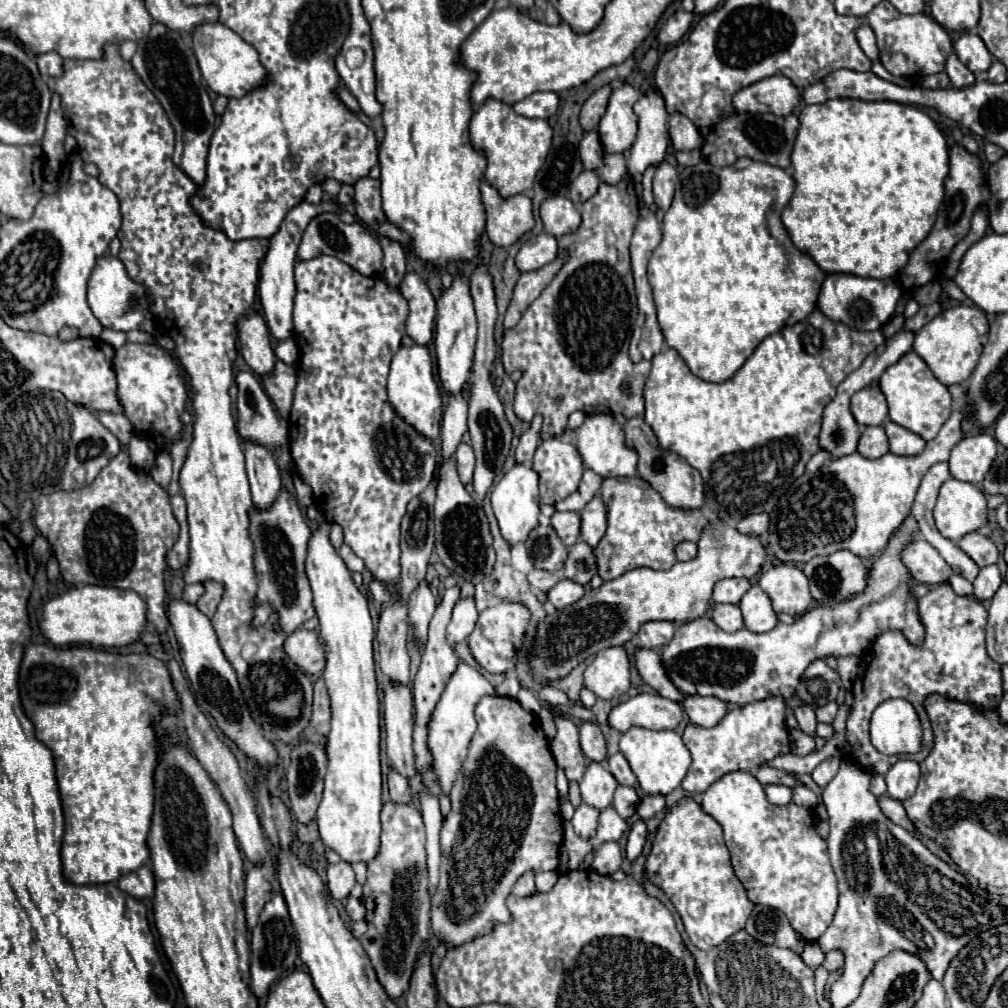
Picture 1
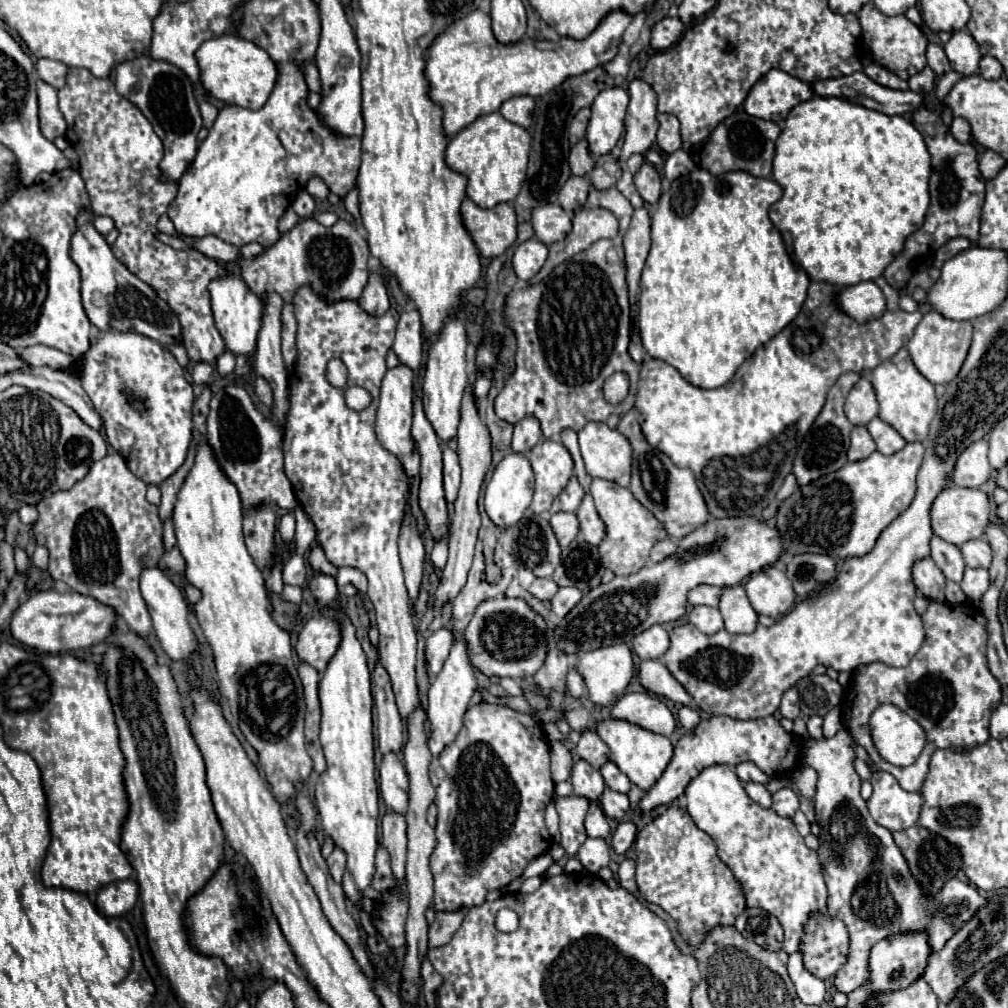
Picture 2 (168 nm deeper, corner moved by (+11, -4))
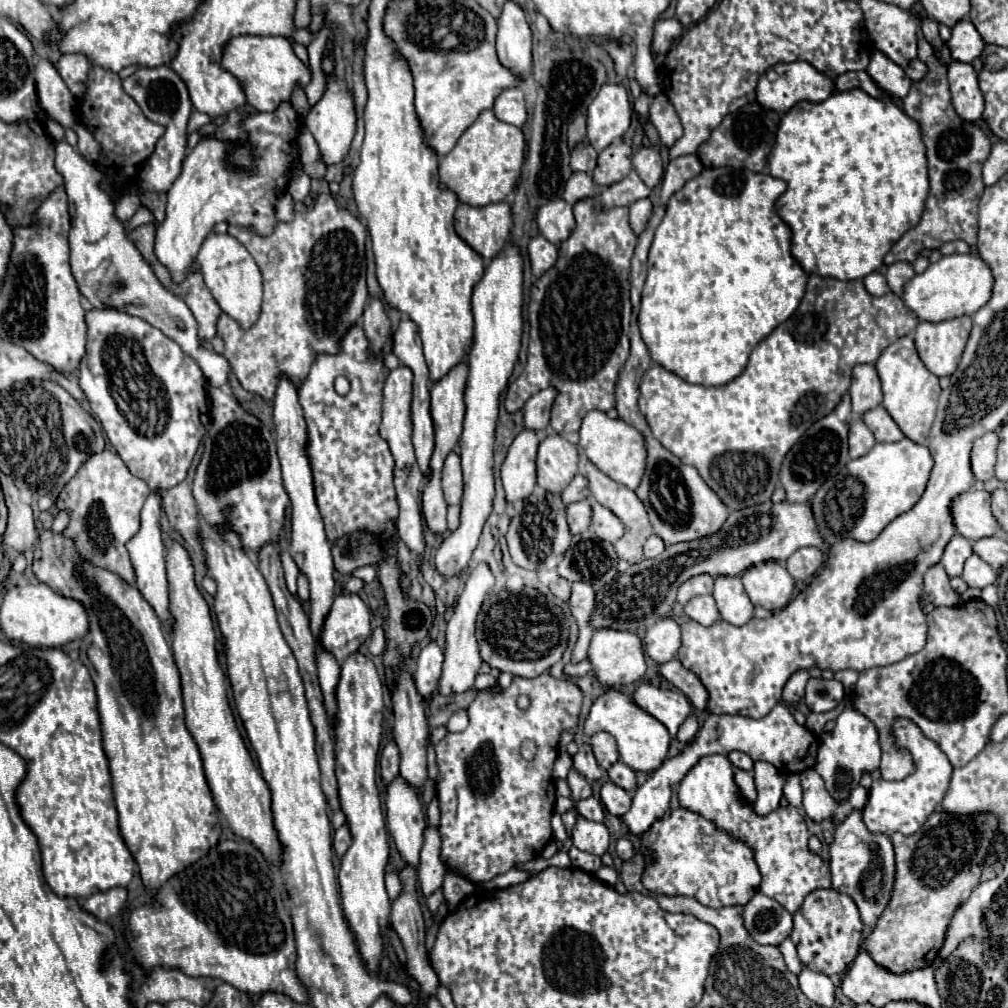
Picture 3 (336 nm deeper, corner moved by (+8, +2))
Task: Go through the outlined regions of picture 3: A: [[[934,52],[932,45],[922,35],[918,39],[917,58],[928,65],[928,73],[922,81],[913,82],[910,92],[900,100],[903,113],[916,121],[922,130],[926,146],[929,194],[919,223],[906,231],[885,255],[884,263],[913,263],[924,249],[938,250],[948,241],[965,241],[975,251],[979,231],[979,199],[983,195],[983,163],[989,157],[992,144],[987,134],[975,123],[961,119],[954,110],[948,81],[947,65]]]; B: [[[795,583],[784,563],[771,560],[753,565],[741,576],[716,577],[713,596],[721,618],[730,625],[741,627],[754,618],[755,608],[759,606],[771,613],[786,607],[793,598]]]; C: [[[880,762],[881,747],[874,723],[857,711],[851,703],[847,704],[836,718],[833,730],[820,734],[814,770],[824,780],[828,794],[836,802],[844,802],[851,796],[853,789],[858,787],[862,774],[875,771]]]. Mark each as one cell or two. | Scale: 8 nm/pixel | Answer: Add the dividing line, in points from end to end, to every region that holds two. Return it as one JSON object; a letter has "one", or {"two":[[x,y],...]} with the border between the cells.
{"A":"one","B":{"two":[[741,576],[743,589],[755,607]]},"C":"one"}

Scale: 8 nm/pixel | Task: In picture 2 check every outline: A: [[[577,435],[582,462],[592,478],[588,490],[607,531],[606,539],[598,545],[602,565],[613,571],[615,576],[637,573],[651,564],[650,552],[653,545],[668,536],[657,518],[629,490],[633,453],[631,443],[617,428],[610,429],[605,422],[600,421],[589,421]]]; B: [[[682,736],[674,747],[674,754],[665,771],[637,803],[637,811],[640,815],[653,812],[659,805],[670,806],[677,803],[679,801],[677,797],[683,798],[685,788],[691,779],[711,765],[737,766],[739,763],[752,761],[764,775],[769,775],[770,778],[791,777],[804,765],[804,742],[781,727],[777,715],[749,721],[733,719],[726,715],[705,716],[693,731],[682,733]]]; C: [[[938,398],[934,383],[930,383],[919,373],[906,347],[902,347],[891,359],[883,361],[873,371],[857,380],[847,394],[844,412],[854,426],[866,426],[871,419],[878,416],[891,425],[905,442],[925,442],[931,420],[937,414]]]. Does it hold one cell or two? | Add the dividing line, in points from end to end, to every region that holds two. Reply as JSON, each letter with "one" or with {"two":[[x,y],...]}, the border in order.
{"A":{"two":[[592,478],[604,478],[628,488]]},"B":"one","C":{"two":[[867,375],[878,403],[878,415]]}}

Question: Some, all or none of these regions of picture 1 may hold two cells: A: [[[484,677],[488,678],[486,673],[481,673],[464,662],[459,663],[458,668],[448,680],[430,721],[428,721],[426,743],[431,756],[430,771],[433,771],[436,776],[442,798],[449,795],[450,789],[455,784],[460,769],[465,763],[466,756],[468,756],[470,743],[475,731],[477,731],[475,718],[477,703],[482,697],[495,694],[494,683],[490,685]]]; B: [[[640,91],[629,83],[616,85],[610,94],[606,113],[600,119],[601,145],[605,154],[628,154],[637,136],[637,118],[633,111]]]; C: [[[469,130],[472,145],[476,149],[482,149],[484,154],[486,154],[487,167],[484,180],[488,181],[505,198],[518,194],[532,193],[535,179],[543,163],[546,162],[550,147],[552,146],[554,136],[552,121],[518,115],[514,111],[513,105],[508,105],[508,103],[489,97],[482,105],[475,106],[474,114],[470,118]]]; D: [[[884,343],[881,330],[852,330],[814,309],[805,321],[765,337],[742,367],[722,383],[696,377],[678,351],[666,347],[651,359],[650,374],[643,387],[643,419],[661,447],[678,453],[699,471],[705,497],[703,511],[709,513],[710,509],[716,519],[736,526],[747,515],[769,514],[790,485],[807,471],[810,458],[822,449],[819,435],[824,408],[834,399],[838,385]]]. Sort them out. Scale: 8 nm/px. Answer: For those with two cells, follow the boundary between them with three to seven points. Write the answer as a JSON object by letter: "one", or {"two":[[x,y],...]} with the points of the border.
{"A":"one","B":"one","C":"one","D":"one"}

